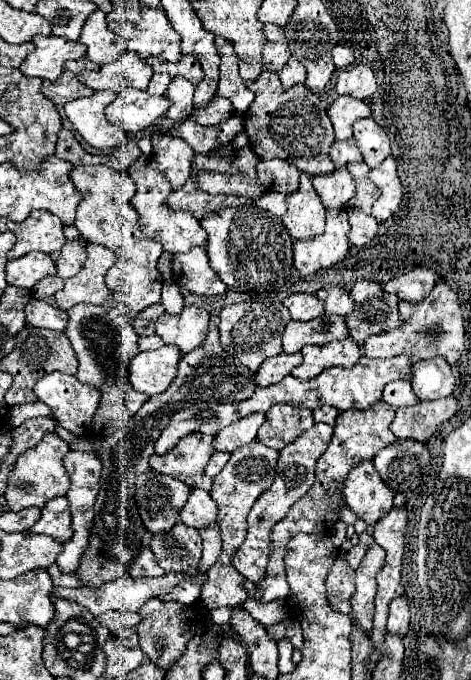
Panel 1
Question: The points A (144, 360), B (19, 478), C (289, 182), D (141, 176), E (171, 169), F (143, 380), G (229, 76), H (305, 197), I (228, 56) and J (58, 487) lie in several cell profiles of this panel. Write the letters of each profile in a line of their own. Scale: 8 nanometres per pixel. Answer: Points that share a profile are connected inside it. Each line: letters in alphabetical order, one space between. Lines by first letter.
A F
B J
C
D
E
G I
H

